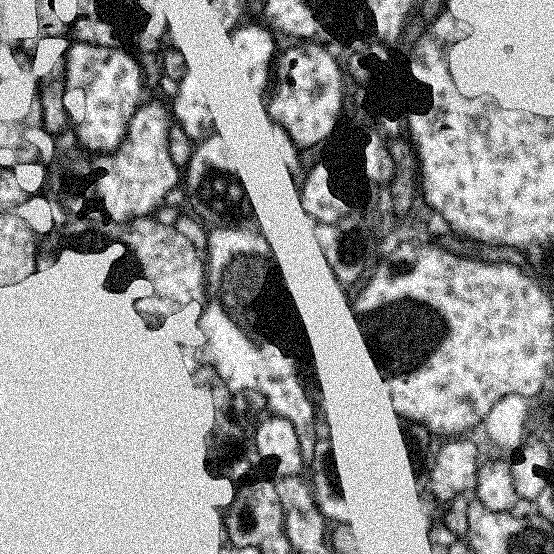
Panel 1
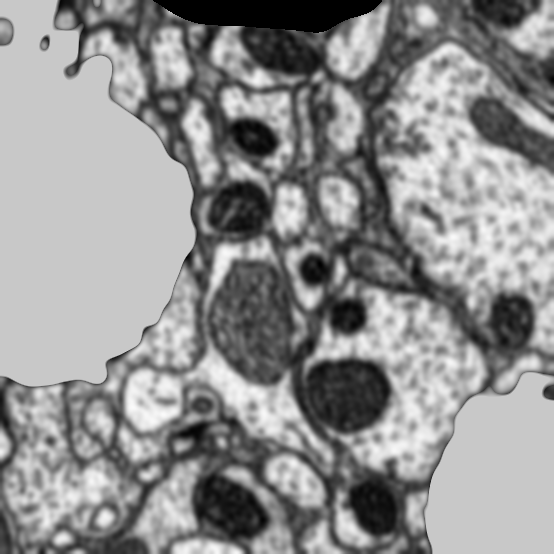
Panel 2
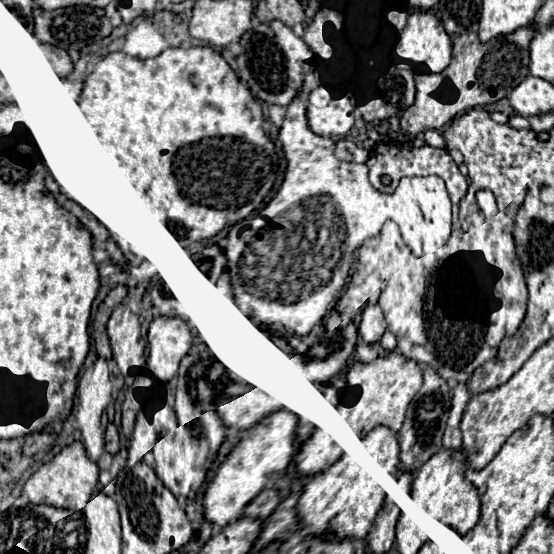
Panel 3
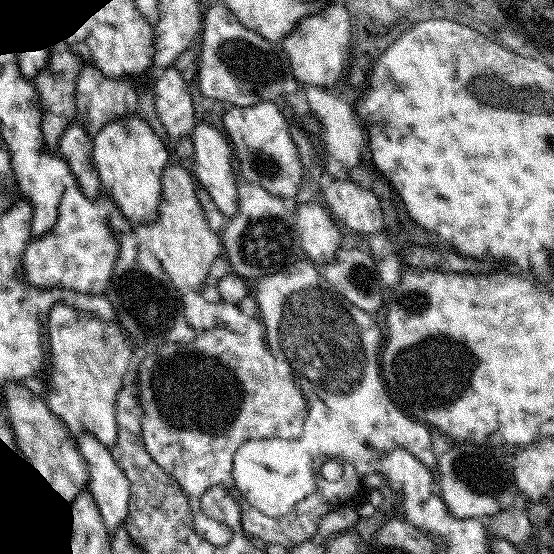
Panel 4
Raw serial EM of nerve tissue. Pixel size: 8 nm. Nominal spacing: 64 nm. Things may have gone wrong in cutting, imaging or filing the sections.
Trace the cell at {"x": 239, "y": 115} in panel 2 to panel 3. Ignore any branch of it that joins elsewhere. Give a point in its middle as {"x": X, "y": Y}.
{"x": 183, "y": 439}

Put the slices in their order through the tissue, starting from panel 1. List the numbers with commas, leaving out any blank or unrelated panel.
1, 3, 4, 2

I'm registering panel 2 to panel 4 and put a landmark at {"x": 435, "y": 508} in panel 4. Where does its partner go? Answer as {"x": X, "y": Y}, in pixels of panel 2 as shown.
{"x": 324, "y": 525}

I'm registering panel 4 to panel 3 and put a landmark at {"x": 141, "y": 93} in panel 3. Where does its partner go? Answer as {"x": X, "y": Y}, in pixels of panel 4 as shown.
{"x": 543, "y": 370}

